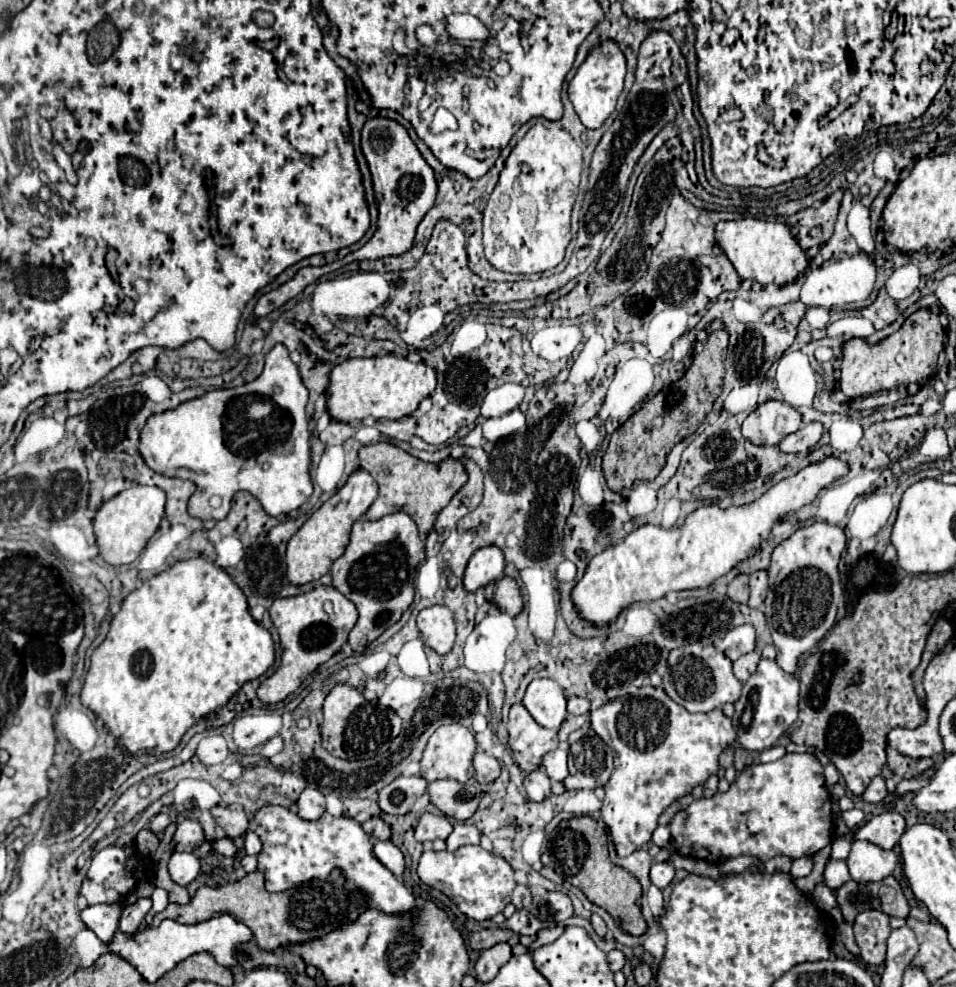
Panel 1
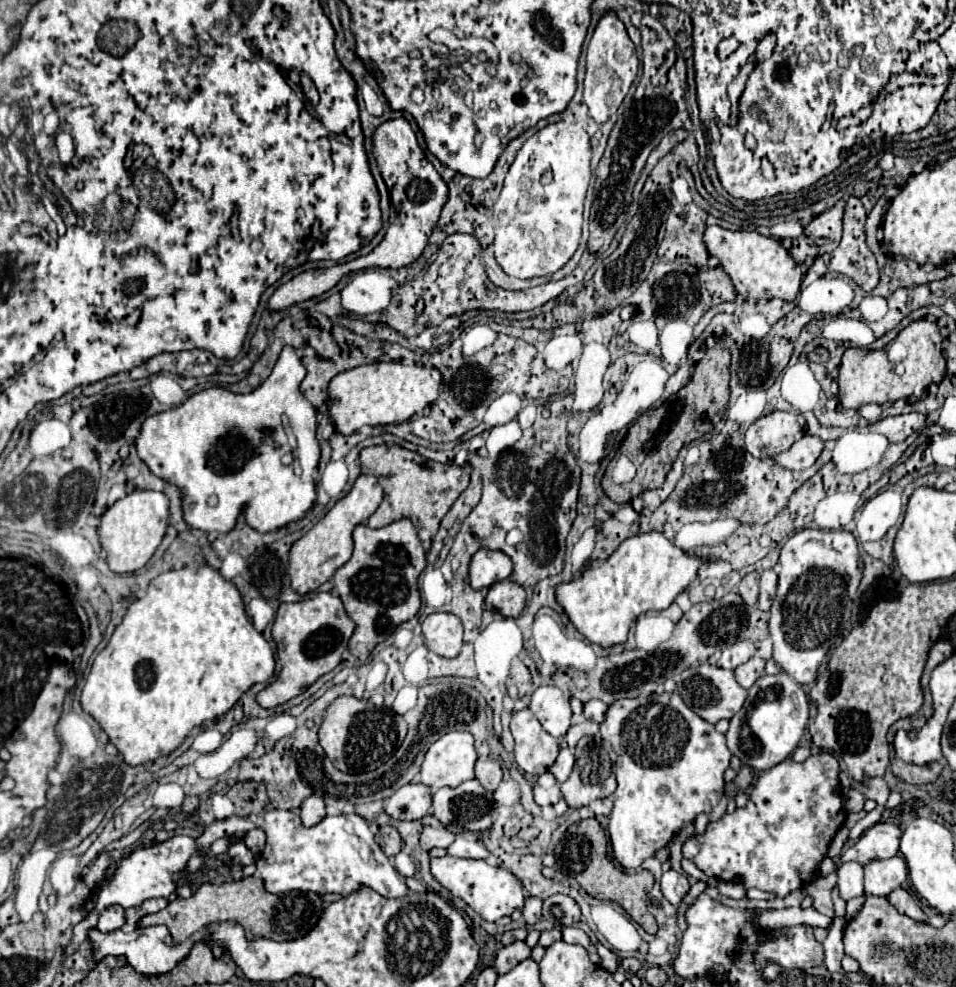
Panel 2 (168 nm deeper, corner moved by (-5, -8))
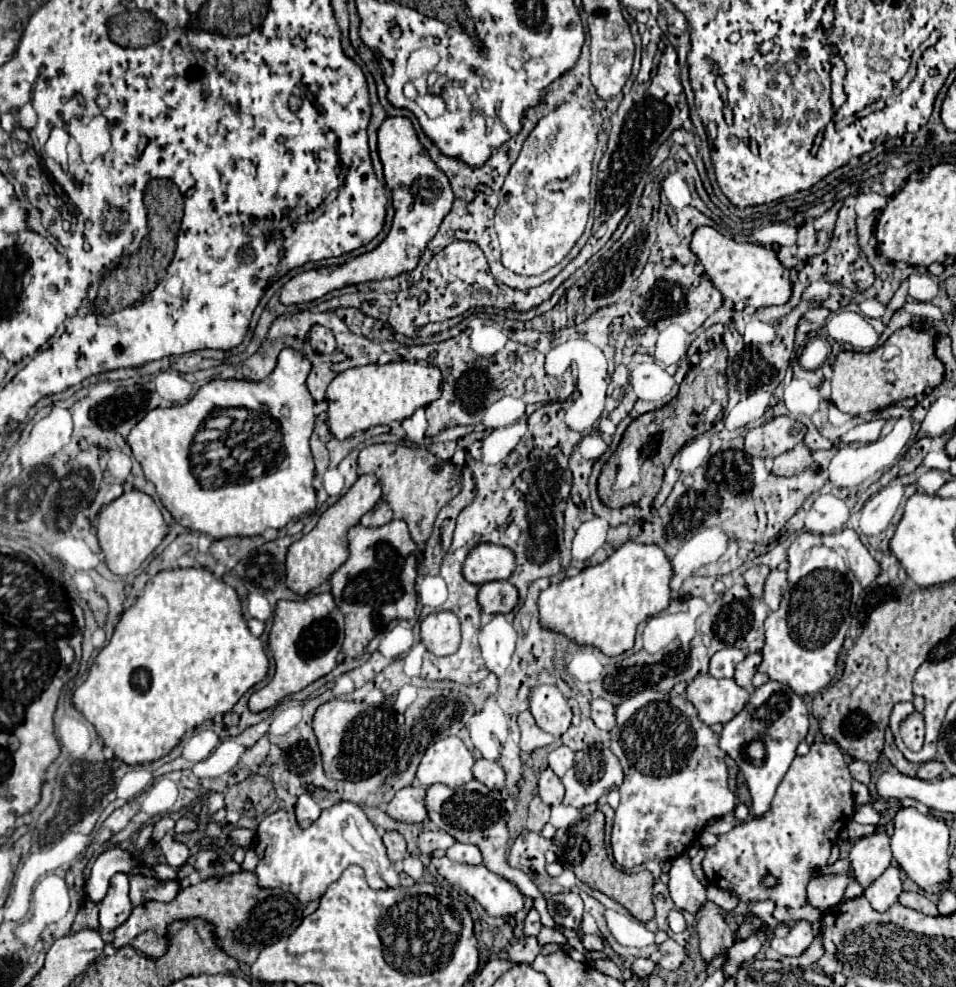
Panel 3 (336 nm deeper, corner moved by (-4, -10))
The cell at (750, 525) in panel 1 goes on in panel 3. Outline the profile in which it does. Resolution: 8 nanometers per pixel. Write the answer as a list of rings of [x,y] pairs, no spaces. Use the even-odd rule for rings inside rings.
[[[634,540],[622,544],[612,556],[608,556],[602,564],[584,568],[578,576],[564,578],[560,584],[550,584],[546,590],[540,592],[538,608],[540,608],[540,622],[546,628],[554,628],[578,644],[590,644],[602,650],[606,656],[620,656],[634,646],[636,626],[666,610],[670,602],[670,580],[672,580],[672,562],[664,554],[658,544],[638,544]]]

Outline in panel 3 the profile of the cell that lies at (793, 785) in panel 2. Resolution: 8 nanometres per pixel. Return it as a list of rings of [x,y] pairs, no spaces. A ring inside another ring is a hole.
[[[822,742],[812,744],[810,752],[806,756],[796,756],[780,782],[774,800],[770,804],[770,810],[764,816],[746,820],[732,828],[726,834],[718,836],[718,842],[706,850],[706,856],[702,860],[702,870],[710,884],[730,890],[736,894],[742,902],[758,902],[758,900],[772,900],[778,906],[788,908],[800,908],[806,904],[806,884],[810,882],[812,874],[828,864],[830,848],[838,840],[842,828],[848,824],[848,820],[854,814],[854,798],[852,798],[852,776],[846,766],[846,758],[842,750],[834,742]],[[772,874],[776,878],[774,888],[764,886],[764,876]]]

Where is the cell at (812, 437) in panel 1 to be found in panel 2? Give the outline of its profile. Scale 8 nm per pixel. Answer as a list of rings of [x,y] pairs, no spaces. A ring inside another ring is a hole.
[[[803,436],[799,442],[795,442],[789,450],[781,452],[775,460],[779,466],[787,470],[805,470],[815,464],[823,450],[823,440],[817,436]]]

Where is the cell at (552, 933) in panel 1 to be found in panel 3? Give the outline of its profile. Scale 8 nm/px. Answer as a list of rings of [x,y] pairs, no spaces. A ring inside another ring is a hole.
[[[582,934],[580,942],[584,944],[586,950],[602,950],[604,948],[604,940],[596,934]]]

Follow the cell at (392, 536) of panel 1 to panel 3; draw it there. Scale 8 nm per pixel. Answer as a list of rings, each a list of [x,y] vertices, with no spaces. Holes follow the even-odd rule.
[[[392,520],[380,528],[366,528],[362,524],[356,524],[348,532],[348,540],[350,540],[350,558],[332,574],[330,586],[334,602],[346,618],[346,638],[342,644],[342,652],[350,658],[362,658],[362,650],[366,650],[368,642],[376,634],[382,634],[392,620],[414,618],[418,606],[414,582],[416,582],[416,566],[422,554],[416,542],[410,538],[410,530],[404,520]]]

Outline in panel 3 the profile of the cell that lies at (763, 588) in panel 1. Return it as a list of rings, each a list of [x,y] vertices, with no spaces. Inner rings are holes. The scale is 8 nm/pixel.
[[[772,570],[766,578],[766,586],[764,586],[764,602],[770,610],[778,610],[780,606],[780,598],[782,592],[786,590],[786,572],[782,570]]]

